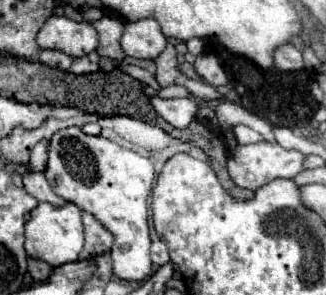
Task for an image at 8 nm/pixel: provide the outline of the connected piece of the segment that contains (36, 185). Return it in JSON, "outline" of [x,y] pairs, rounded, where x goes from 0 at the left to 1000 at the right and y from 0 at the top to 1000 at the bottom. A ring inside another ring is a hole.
{"outline":[[[86,580],[71,590],[67,617],[77,647],[113,678],[126,678],[126,685],[156,685],[156,698],[193,698],[199,678],[175,664],[150,637],[150,624],[144,624],[144,610],[138,610],[138,593],[132,590],[132,583],[98,586]]]}

